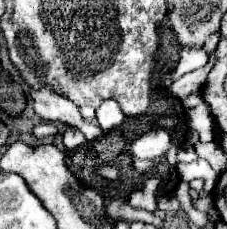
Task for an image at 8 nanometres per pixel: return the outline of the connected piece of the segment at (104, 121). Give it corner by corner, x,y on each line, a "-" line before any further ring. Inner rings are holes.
112,98
104,100
96,110
96,120
104,130
118,128
124,122
124,118
126,118
126,114
122,112
120,104
116,100
112,100

